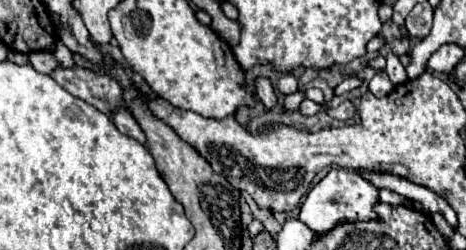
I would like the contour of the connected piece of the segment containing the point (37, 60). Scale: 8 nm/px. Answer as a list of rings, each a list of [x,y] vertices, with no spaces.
[[[29,54],[29,62],[39,70],[41,74],[51,74],[57,68],[57,60],[53,54]]]

